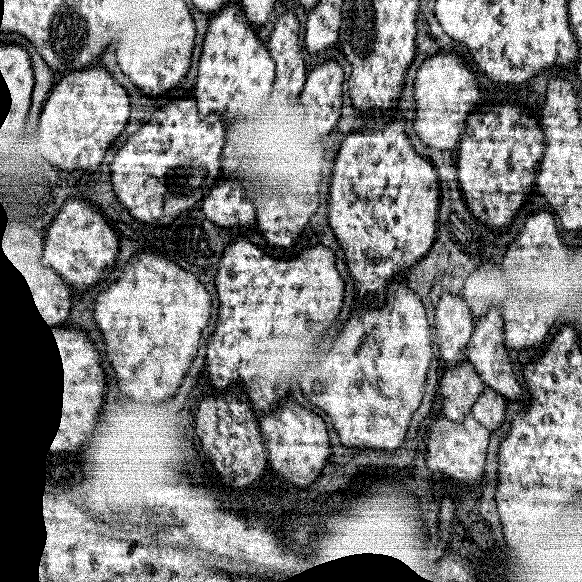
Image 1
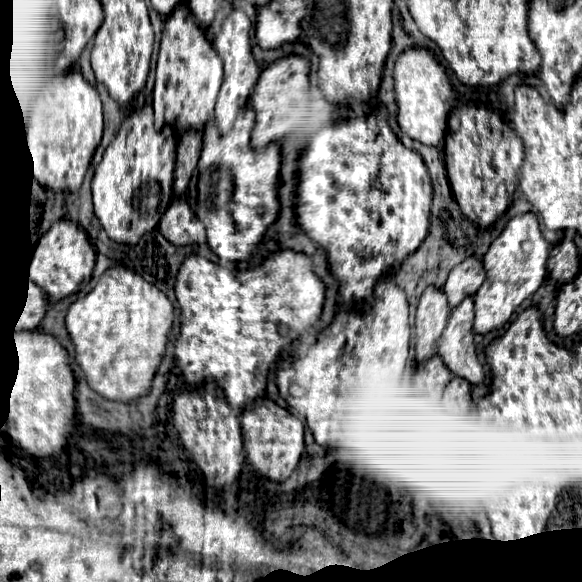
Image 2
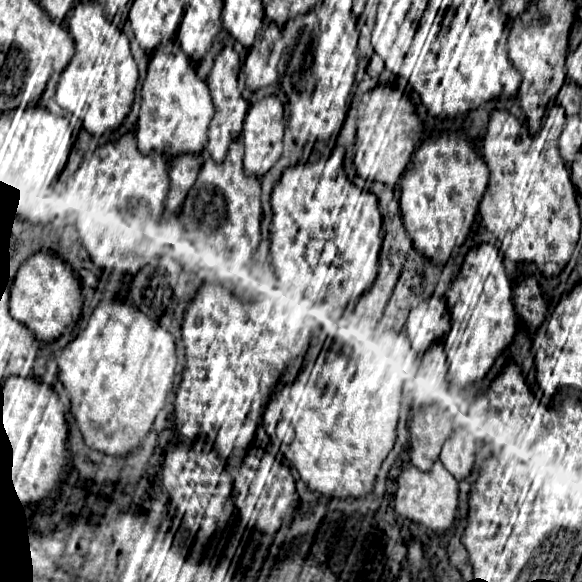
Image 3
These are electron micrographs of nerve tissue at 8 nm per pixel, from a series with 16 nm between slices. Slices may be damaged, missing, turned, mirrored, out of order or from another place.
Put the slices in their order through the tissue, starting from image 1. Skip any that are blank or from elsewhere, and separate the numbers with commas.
1, 2, 3

